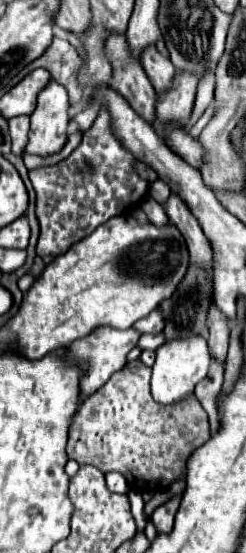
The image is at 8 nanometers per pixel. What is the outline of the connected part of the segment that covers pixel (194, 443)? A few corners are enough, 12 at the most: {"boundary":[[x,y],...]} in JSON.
{"boundary":[[128,361],[82,401],[66,453],[162,491],[210,439],[196,395],[160,405]]}

